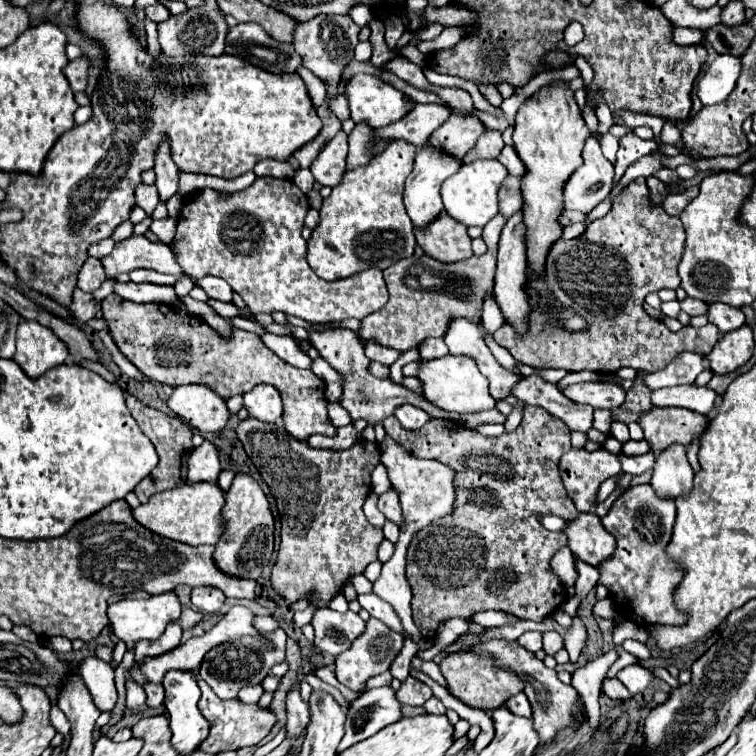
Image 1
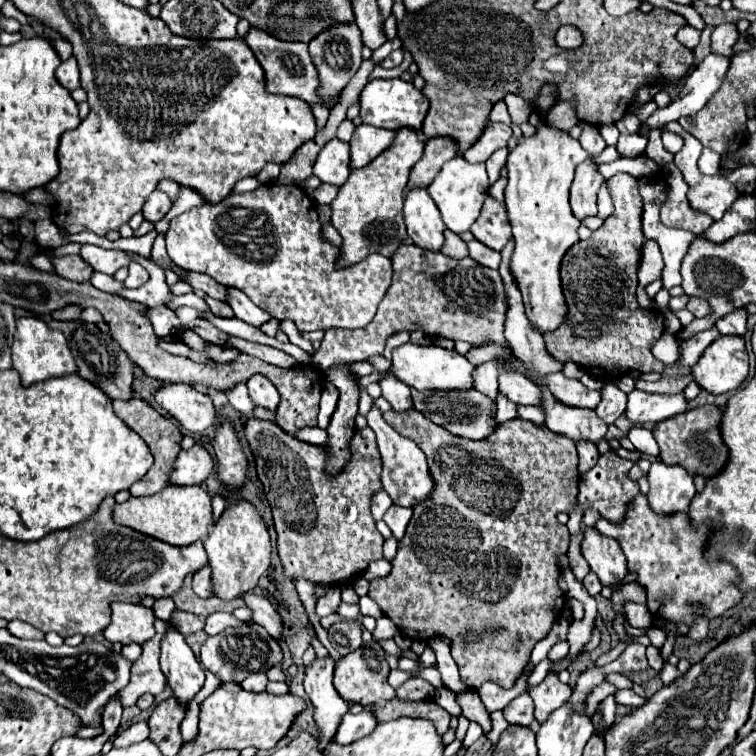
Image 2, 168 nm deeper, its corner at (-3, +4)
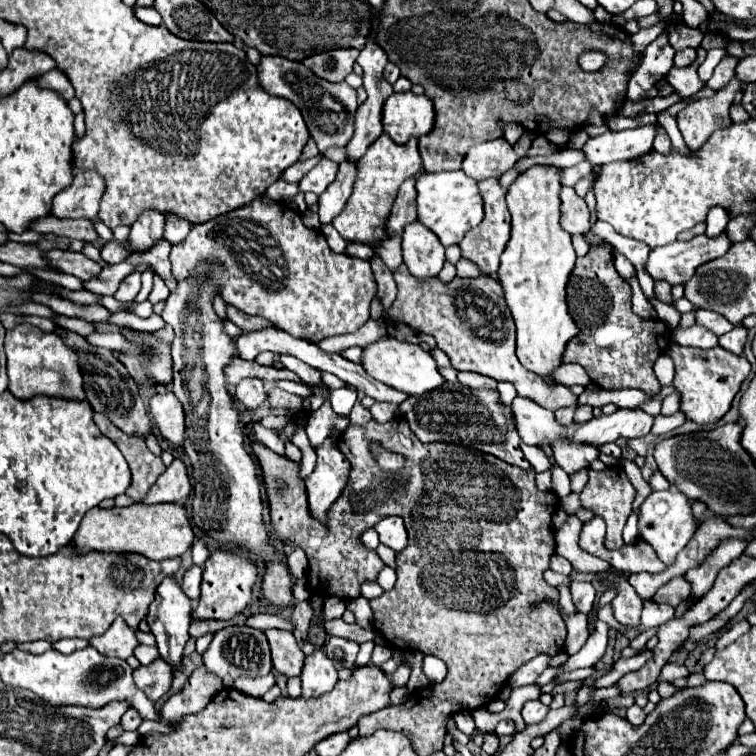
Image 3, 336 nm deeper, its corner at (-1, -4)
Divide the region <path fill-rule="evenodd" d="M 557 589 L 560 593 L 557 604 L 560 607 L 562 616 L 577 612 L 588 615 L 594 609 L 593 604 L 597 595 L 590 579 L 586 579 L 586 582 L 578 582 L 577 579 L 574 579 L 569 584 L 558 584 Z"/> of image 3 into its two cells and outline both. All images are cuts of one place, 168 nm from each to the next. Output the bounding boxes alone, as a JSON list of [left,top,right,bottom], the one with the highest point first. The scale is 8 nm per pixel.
[[568,579,597,615],[557,584,577,616]]

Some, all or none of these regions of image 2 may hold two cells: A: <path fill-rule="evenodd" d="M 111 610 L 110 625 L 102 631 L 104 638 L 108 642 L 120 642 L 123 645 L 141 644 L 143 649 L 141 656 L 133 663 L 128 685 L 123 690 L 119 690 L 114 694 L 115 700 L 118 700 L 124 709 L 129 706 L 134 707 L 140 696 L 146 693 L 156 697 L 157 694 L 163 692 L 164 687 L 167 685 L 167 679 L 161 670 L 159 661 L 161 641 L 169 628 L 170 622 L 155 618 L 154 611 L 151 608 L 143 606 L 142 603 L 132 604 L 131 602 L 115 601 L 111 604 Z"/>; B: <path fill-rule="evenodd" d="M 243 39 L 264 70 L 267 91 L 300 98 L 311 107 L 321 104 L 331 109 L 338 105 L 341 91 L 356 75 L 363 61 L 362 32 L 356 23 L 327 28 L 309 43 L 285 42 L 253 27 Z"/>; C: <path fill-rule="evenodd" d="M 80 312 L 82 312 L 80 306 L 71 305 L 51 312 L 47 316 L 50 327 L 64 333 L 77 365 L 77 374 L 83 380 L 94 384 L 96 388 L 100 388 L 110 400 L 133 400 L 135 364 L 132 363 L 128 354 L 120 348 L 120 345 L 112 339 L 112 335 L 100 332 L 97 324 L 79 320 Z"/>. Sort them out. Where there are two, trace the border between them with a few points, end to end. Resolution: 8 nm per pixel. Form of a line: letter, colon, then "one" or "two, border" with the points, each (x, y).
A: two, border (156, 618), (154, 620), (153, 635), (142, 645)
B: two, border (309, 43), (309, 56), (320, 81), (318, 92), (324, 98), (330, 99), (340, 93)
C: two, border (48, 319), (63, 320), (78, 319)

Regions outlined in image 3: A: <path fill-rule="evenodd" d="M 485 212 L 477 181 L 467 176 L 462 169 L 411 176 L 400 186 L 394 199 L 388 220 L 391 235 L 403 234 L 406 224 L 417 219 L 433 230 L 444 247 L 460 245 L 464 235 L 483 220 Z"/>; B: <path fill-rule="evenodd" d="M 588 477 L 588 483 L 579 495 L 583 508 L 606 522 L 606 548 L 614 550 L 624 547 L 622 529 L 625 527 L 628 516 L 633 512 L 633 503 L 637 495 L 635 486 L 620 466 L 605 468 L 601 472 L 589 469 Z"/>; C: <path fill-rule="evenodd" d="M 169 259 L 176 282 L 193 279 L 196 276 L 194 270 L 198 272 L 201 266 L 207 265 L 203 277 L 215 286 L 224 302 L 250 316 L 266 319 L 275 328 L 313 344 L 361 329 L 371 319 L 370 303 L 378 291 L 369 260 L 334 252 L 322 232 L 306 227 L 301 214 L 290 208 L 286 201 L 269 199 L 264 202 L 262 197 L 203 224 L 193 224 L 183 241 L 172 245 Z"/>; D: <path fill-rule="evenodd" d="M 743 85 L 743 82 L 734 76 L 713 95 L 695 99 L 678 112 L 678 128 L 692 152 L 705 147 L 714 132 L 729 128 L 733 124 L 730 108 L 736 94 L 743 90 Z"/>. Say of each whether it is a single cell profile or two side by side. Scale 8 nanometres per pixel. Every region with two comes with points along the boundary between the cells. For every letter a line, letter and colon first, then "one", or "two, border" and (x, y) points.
A: two, border (419, 175), (415, 181), (417, 218)
B: one
C: one
D: one

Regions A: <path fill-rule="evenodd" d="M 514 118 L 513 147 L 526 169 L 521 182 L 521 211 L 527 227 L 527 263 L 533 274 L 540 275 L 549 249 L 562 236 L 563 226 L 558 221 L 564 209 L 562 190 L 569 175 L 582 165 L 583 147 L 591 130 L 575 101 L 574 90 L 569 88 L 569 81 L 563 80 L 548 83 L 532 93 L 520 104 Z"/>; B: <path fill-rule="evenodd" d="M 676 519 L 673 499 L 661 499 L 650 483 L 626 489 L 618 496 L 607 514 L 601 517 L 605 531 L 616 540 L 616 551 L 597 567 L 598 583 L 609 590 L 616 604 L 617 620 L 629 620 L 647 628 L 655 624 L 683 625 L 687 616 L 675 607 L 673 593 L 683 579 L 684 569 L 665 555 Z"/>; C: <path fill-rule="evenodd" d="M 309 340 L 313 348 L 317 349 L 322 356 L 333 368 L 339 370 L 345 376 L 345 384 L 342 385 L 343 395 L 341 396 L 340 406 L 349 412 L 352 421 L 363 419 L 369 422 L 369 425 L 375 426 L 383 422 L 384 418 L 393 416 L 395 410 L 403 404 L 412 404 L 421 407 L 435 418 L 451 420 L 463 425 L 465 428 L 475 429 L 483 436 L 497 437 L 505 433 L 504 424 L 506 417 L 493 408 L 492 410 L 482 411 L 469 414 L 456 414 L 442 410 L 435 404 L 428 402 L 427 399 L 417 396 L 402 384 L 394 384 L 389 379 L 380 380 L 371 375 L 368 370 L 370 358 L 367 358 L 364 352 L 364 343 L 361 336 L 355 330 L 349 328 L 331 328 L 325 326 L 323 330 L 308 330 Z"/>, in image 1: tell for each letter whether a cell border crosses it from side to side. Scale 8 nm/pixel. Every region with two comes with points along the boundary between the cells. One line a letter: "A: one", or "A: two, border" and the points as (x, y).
A: one
B: one
C: two, border (503, 424), (481, 422), (473, 428)

